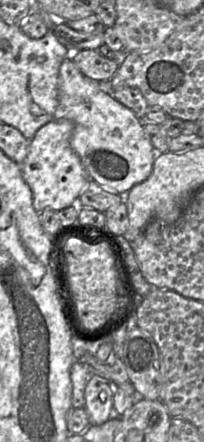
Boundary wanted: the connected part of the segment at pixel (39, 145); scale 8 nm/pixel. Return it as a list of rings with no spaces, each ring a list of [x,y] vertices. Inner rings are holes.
[[[54,118],[42,126],[30,140],[28,155],[19,165],[25,182],[33,193],[33,207],[37,212],[45,209],[63,210],[79,199],[89,182],[87,172],[71,146],[74,125],[65,118]]]

